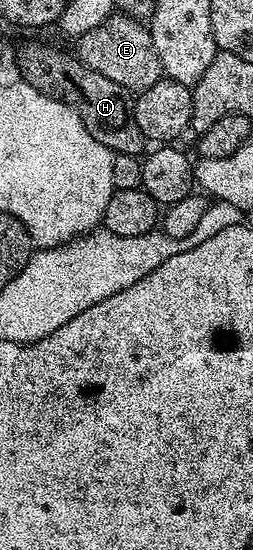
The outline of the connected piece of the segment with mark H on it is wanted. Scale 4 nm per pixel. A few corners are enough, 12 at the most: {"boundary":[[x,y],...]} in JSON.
{"boundary":[[48,44],[23,83],[71,106],[112,153],[140,156],[133,93]]}

